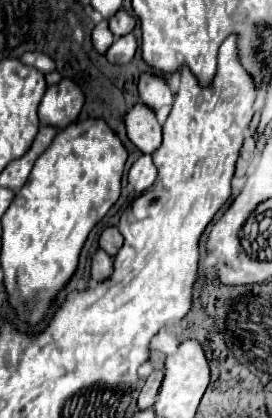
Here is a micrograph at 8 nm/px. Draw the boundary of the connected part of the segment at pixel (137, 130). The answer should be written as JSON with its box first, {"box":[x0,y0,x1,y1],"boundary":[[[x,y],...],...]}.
{"box":[126,104,162,154],"boundary":[[[136,104],[126,114],[126,130],[130,142],[144,154],[154,154],[162,142],[162,126],[156,120],[156,114],[150,114],[142,104]]]}

